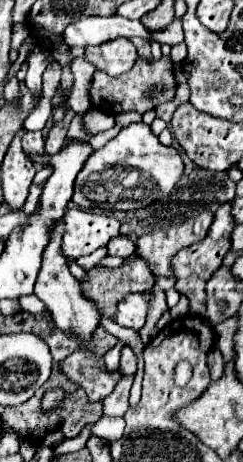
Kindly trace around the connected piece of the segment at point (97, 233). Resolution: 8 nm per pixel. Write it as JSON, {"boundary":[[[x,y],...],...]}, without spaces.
{"boundary":[[[78,207],[68,209],[64,215],[64,237],[62,253],[68,259],[88,255],[98,247],[108,245],[118,235],[120,221],[102,213],[82,211]]]}

